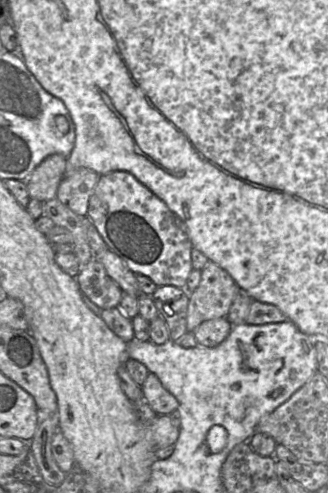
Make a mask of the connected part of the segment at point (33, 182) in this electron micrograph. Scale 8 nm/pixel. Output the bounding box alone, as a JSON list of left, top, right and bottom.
[25,154,67,202]

